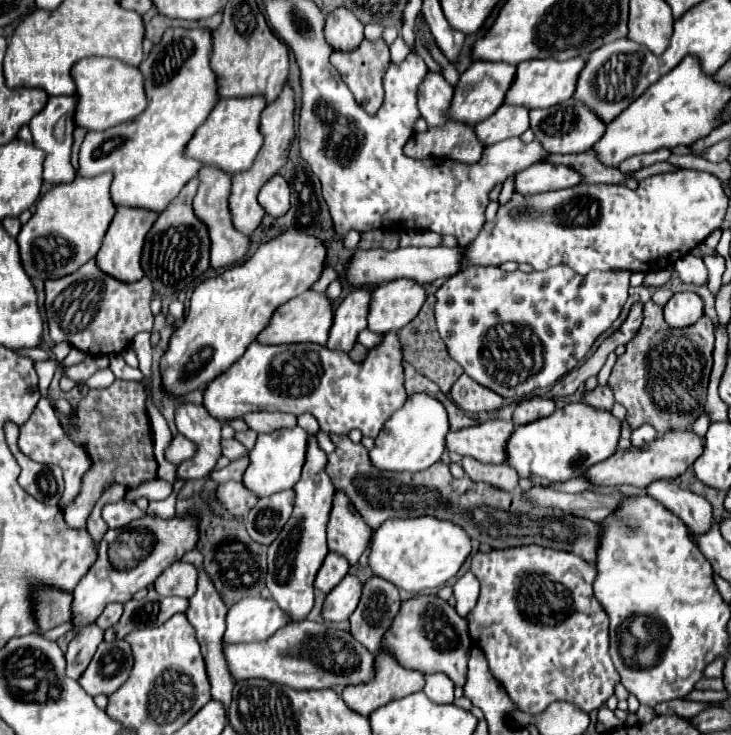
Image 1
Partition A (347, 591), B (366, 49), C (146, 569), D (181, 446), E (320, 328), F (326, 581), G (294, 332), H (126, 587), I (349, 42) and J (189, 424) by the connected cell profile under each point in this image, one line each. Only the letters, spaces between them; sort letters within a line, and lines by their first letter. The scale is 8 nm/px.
A
B
C H
D
E G
F
I
J

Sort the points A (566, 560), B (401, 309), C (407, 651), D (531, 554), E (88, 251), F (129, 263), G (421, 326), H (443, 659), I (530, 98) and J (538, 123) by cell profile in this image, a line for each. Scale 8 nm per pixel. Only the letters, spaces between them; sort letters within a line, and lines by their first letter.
A D
B
C H
E
F
G
I
J

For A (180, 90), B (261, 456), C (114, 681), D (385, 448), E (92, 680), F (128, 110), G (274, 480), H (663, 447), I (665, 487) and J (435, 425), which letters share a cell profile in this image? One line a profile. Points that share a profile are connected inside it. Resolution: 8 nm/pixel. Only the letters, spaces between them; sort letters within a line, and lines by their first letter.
A
B G
C E
D J
F
H
I

